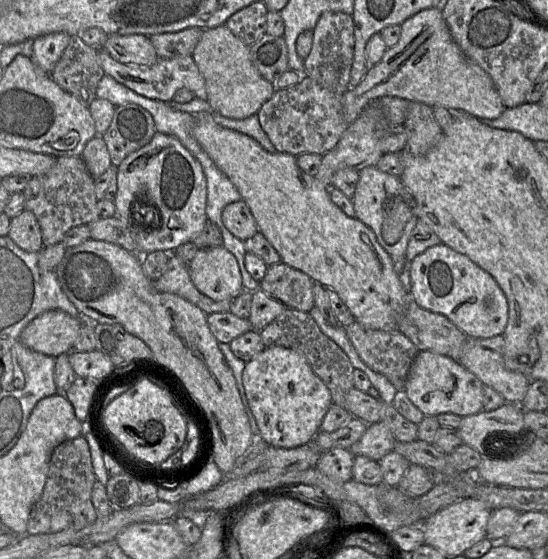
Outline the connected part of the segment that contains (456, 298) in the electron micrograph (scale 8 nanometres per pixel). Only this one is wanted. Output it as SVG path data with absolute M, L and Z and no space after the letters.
M440 243L410 262L411 298L423 309L442 314L471 338L503 335L509 318L507 297L495 278L467 255Z

